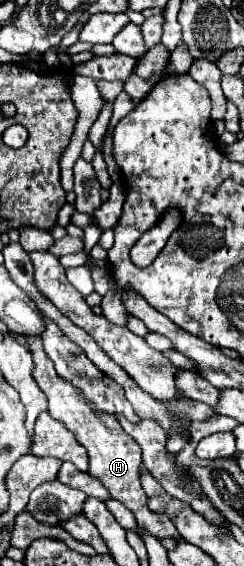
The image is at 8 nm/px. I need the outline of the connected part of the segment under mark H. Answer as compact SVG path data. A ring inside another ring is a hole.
M24 335L24 337L26 337L28 347L34 355L32 377L34 377L34 381L38 383L38 387L44 391L44 395L48 399L48 413L54 419L62 421L76 435L76 439L86 447L88 457L90 457L88 473L92 477L96 477L98 481L102 481L102 485L110 491L110 495L114 499L118 499L120 503L124 503L136 515L136 521L140 523L140 527L152 531L152 535L156 535L158 539L162 539L162 537L180 539L174 523L166 515L152 513L148 509L148 495L144 493L142 481L140 481L142 455L140 455L140 447L136 447L136 441L130 435L124 433L124 429L120 427L116 417L104 415L104 411L96 413L96 407L92 407L92 403L88 403L88 399L80 393L80 389L74 387L72 383L68 383L68 379L62 379L56 373L56 369L52 367L52 361L44 353L40 335Z

